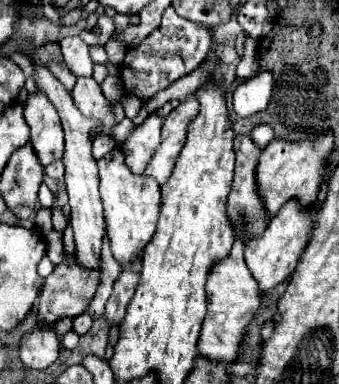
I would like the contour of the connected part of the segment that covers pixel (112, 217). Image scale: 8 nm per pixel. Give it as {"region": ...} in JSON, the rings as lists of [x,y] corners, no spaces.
{"region":[[[114,147],[108,155],[98,159],[100,169],[100,197],[104,203],[104,219],[112,245],[112,255],[120,265],[128,265],[138,251],[146,247],[156,231],[160,211],[160,185],[146,175],[134,175],[126,161],[122,147]]]}

